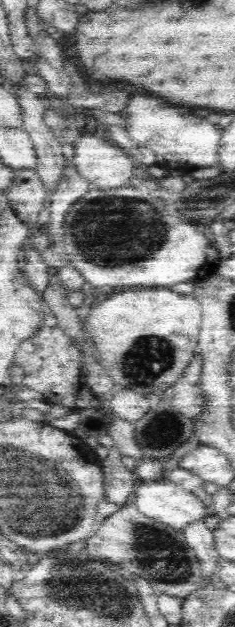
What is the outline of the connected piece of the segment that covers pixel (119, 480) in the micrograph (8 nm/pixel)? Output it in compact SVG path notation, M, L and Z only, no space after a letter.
M111 448L109 456L101 460L103 472L105 472L105 492L107 500L115 502L117 506L123 506L131 500L135 490L135 476L133 470L127 470L123 466L123 454L119 448Z

